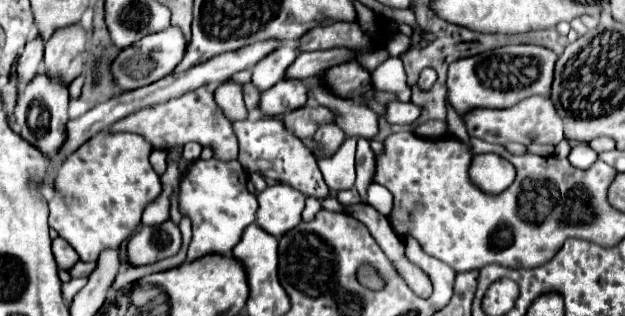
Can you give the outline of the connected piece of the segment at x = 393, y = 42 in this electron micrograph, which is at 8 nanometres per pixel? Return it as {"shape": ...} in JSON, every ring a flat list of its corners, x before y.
{"shape":[[400,32,386,42,386,48,388,48,390,56,402,56,408,50,408,46,410,46,410,38,400,34]]}

